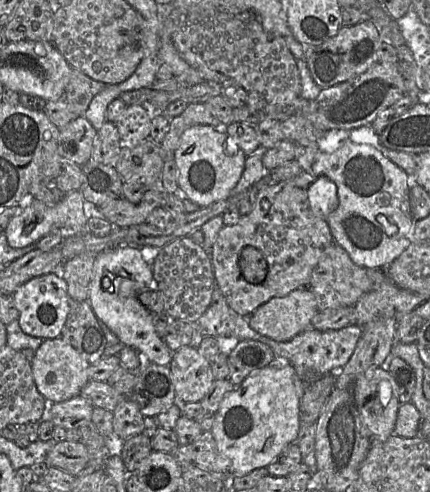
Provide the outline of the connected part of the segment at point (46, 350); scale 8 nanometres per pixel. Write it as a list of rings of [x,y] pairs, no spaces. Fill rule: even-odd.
[[[61,337],[43,339],[31,361],[33,378],[38,391],[47,401],[53,403],[79,395],[81,389],[90,380],[88,376],[90,366],[91,364]]]

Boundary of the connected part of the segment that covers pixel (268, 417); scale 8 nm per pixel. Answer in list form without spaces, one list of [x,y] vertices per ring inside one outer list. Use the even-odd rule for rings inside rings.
[[[286,364],[253,371],[224,396],[215,412],[211,433],[218,451],[231,462],[232,475],[267,468],[287,445],[296,442],[303,394],[304,380],[291,364]]]

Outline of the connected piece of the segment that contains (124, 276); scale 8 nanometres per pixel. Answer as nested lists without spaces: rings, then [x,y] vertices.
[[[109,246],[95,258],[89,301],[95,315],[119,338],[120,343],[147,355],[151,363],[168,366],[173,351],[158,335],[152,313],[139,299],[148,290],[157,290],[152,270],[152,254],[159,249],[138,246]]]

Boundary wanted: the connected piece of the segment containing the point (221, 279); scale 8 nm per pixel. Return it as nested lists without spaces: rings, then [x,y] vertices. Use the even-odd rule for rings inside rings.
[[[296,178],[260,191],[253,209],[233,225],[224,225],[210,258],[216,286],[227,304],[243,316],[251,315],[272,298],[307,288],[324,251],[334,242],[328,223],[310,204],[310,185],[299,187]]]

